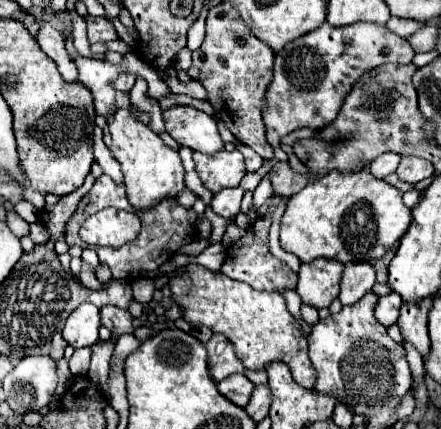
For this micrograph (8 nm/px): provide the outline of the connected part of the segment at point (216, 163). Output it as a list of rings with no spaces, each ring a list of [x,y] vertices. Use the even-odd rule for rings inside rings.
[[[221,150],[219,154],[213,156],[193,152],[193,160],[203,186],[213,194],[223,188],[239,186],[241,178],[245,176],[245,162],[239,150],[233,152]]]

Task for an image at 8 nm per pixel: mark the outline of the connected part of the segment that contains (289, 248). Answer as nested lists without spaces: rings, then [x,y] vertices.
[[[369,170],[339,174],[331,172],[319,180],[309,182],[301,192],[293,194],[287,202],[285,214],[281,218],[281,248],[285,252],[295,254],[301,262],[313,262],[315,258],[329,258],[341,264],[347,262],[371,262],[381,260],[389,248],[401,240],[401,236],[409,230],[411,224],[411,208],[403,204],[403,192],[391,186],[385,180],[377,180],[369,174]]]

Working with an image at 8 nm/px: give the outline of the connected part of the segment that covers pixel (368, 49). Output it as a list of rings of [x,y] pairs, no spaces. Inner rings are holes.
[[[323,22],[317,30],[289,42],[275,54],[273,82],[267,90],[263,120],[269,144],[279,146],[279,140],[297,128],[319,130],[331,124],[337,118],[347,92],[363,72],[387,62],[409,64],[413,56],[415,52],[405,38],[391,34],[385,26],[365,22],[349,26],[329,26]]]

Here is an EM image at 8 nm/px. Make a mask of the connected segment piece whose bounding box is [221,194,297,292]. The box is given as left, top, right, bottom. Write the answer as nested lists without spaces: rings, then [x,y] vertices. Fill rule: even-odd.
[[[275,194],[271,198],[271,206],[267,210],[265,216],[259,216],[249,228],[247,228],[247,234],[237,240],[229,250],[227,250],[227,260],[223,262],[221,266],[221,272],[233,280],[241,280],[241,282],[247,282],[249,286],[253,286],[255,290],[283,290],[283,288],[295,288],[297,284],[297,274],[293,274],[285,262],[277,260],[271,252],[269,252],[269,246],[267,246],[267,236],[269,236],[269,228],[271,228],[271,222],[273,222],[273,212],[277,210],[277,206],[285,202],[283,196]]]

